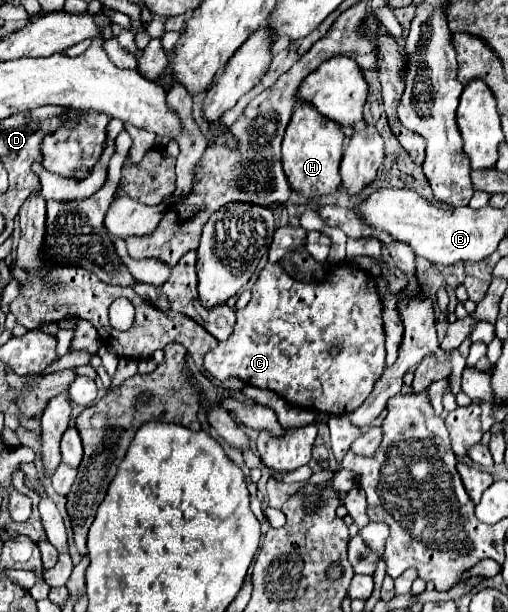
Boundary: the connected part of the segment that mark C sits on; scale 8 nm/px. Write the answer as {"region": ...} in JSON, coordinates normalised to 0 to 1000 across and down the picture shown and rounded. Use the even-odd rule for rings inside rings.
{"region":[[[669,428],[669,431],[657,431],[661,444],[654,444],[657,451],[642,454],[634,464],[626,461],[614,461],[614,464],[598,464],[598,461],[579,461],[579,454],[571,454],[559,438],[551,431],[524,431],[520,441],[512,444],[512,454],[508,461],[500,464],[496,471],[496,490],[484,497],[484,503],[476,507],[465,507],[465,533],[461,533],[461,542],[449,556],[433,559],[421,572],[413,572],[402,585],[402,601],[425,618],[425,621],[445,621],[453,614],[465,614],[472,618],[476,624],[492,627],[492,631],[504,631],[504,634],[524,634],[524,637],[535,637],[543,641],[547,647],[555,647],[567,660],[575,663],[587,663],[587,667],[606,667],[606,670],[618,670],[618,673],[634,673],[634,676],[646,676],[646,680],[673,680],[673,676],[689,676],[693,670],[701,670],[720,650],[724,644],[732,641],[736,634],[736,624],[752,614],[756,608],[756,585],[760,585],[760,572],[756,572],[756,536],[752,536],[752,500],[748,500],[748,487],[744,487],[744,477],[740,477],[740,461],[728,448],[717,448],[717,441],[705,441],[697,438],[693,441],[693,431],[681,431],[681,428]],[[654,562],[673,562],[673,575],[665,582],[654,582],[650,578],[650,565]]]}

